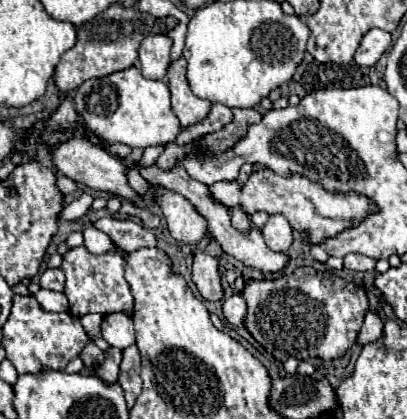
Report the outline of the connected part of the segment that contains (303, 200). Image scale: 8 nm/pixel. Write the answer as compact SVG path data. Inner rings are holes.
M268 168L252 172L246 184L238 184L236 180L214 182L212 186L208 186L208 190L210 190L210 196L216 202L224 204L228 210L238 206L246 214L254 214L258 210L266 210L268 214L278 214L278 212L284 214L292 228L296 228L298 232L302 230L310 232L308 244L320 244L324 238L334 236L336 232L342 232L352 224L358 224L360 220L364 220L364 216L368 216L368 212L376 212L376 206L366 196L360 196L356 192L330 194L330 192L324 192L320 184L310 182L304 176L294 174L290 178L284 178Z

